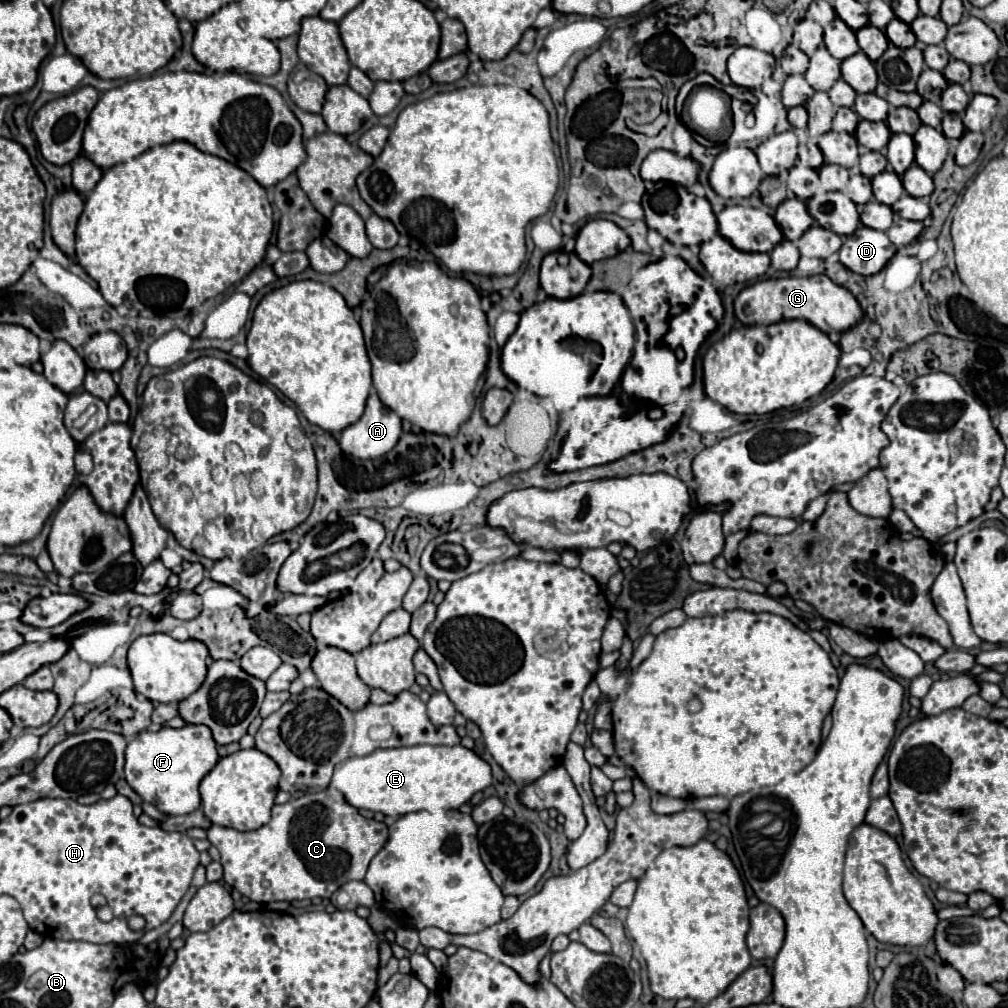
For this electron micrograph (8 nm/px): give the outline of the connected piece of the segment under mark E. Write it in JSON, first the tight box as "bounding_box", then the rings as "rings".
{"bounding_box":[332,745,492,817],"rings":[[[402,745],[398,749],[376,749],[366,757],[350,757],[344,765],[338,765],[332,777],[332,787],[340,789],[348,803],[356,809],[380,811],[384,815],[400,817],[410,811],[434,811],[434,809],[458,809],[468,803],[474,793],[484,791],[492,783],[490,765],[464,745]]]}

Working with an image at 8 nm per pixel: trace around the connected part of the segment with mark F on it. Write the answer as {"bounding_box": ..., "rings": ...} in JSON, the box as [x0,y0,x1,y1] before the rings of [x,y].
{"bounding_box":[126,725,218,815],"rings":[[[184,725],[180,729],[172,727],[162,727],[160,731],[142,731],[136,735],[128,747],[126,747],[126,781],[128,785],[146,801],[158,807],[166,815],[186,815],[192,813],[200,807],[200,793],[198,785],[204,779],[206,773],[216,765],[218,761],[218,751],[216,751],[216,741],[212,737],[212,731],[206,725]]]}

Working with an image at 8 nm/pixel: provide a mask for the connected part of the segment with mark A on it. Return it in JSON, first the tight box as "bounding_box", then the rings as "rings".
{"bounding_box":[340,391,400,459],"rings":[[[372,391],[364,415],[342,431],[340,447],[344,453],[360,459],[376,459],[388,453],[400,439],[400,417],[380,403]]]}

